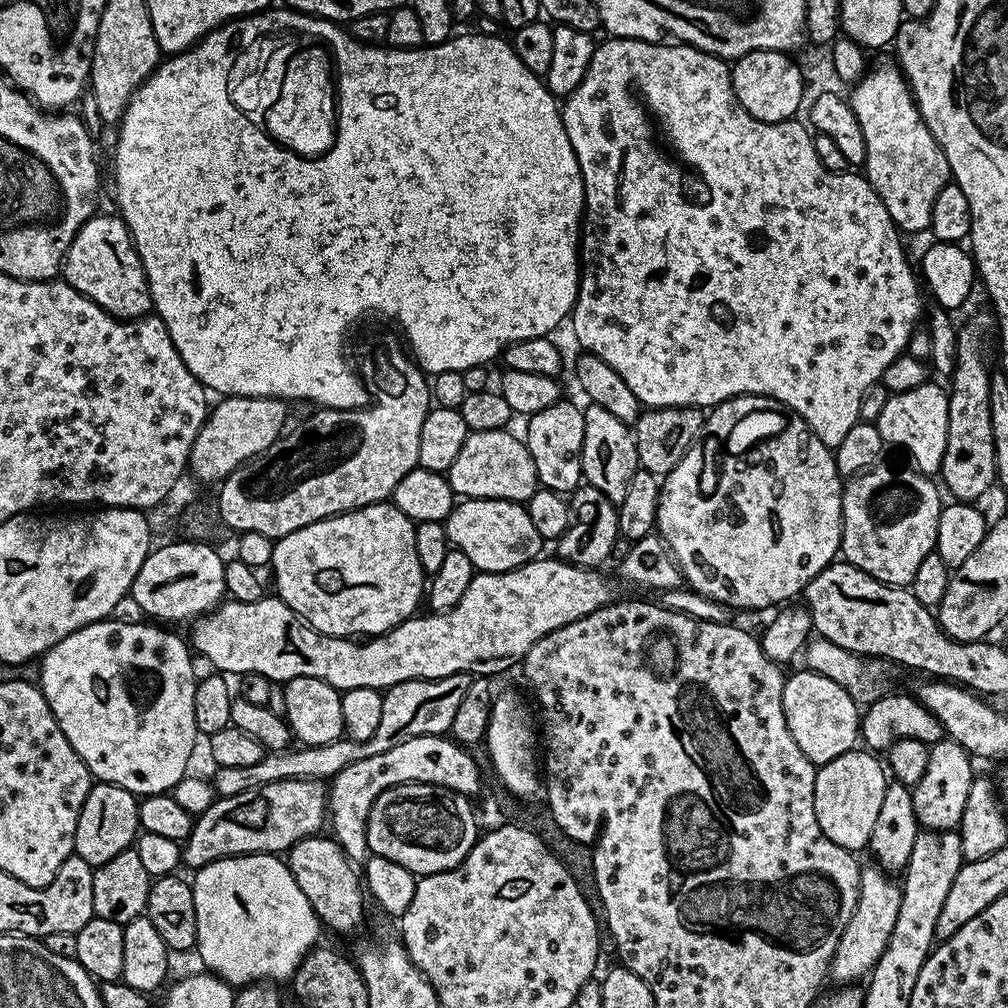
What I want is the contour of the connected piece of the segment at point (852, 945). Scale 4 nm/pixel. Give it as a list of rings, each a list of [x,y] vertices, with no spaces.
[[[861,867],[860,893],[856,899],[854,914],[850,914],[850,922],[846,922],[846,930],[842,930],[842,938],[838,938],[836,952],[832,955],[830,976],[831,979],[836,979],[836,984],[840,986],[863,981],[871,973],[882,950],[886,950],[888,939],[894,930],[894,922],[898,922],[901,885],[897,881],[895,884],[892,881],[895,879],[883,868],[871,867]]]

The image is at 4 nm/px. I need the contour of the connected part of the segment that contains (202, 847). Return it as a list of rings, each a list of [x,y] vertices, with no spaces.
[[[279,780],[261,788],[246,790],[242,794],[213,799],[210,807],[193,819],[190,834],[182,842],[183,867],[199,870],[228,856],[287,853],[299,840],[315,836],[321,831],[323,824],[325,827],[326,817],[329,815],[329,795],[329,789],[323,780]]]

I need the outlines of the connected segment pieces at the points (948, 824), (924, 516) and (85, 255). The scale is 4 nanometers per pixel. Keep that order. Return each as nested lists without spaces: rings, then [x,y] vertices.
[[[947,738],[931,745],[926,762],[926,774],[912,789],[914,816],[921,829],[933,832],[951,832],[959,829],[962,810],[973,799],[970,786],[974,779],[972,773],[973,757],[958,742]]]
[[[884,463],[873,464],[859,476],[851,477],[843,485],[840,493],[842,498],[840,552],[847,563],[870,574],[878,582],[908,586],[911,585],[914,573],[918,571],[918,566],[922,563],[922,558],[930,555],[936,547],[938,518],[942,507],[941,489],[933,477],[917,472],[915,467],[891,468],[890,465]]]
[[[93,214],[84,223],[82,230],[78,230],[78,234],[74,234],[74,242],[70,242],[68,253],[64,255],[62,279],[65,284],[69,284],[71,288],[78,290],[78,294],[90,298],[90,302],[102,306],[102,310],[106,310],[116,319],[143,320],[153,311],[152,295],[142,266],[142,258],[132,241],[132,231],[124,225],[123,219],[119,215],[100,215]]]

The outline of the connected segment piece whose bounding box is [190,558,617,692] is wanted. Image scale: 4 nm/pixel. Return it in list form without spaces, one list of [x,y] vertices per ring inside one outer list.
[[[537,558],[524,564],[520,568],[515,568],[509,572],[477,572],[472,577],[470,586],[466,586],[466,594],[462,594],[462,598],[450,610],[445,612],[432,612],[428,616],[420,616],[421,614],[413,614],[408,620],[403,620],[396,628],[392,628],[388,632],[381,632],[380,635],[365,639],[363,642],[357,642],[352,638],[342,636],[327,636],[322,634],[316,628],[310,628],[294,609],[289,604],[277,598],[275,595],[266,594],[262,599],[254,602],[242,602],[231,598],[225,599],[223,602],[216,605],[211,612],[196,617],[192,628],[192,640],[190,644],[193,649],[196,648],[213,664],[215,671],[220,674],[229,674],[233,672],[236,678],[245,676],[246,674],[262,674],[266,679],[273,682],[287,682],[294,678],[322,678],[322,682],[326,682],[330,686],[334,686],[338,690],[349,692],[355,688],[375,688],[377,690],[387,690],[394,687],[398,682],[410,682],[411,680],[437,680],[438,678],[446,678],[450,674],[458,674],[459,672],[467,672],[473,677],[486,676],[489,678],[495,677],[495,672],[504,672],[507,668],[512,668],[523,661],[524,655],[534,646],[534,642],[538,642],[546,634],[550,634],[554,630],[558,630],[564,624],[570,622],[578,622],[578,618],[586,618],[586,614],[590,614],[594,610],[606,607],[607,604],[613,603],[617,599],[616,588],[612,585],[612,580],[608,576],[603,576],[603,571],[595,568],[580,568],[577,564],[569,564],[567,560],[559,558],[551,558],[552,560],[544,560],[545,558]]]

